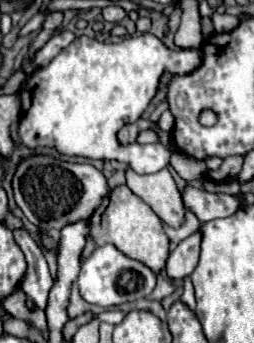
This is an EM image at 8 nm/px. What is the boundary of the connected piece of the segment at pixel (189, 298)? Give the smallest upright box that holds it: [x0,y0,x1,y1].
[181,276,195,310]

